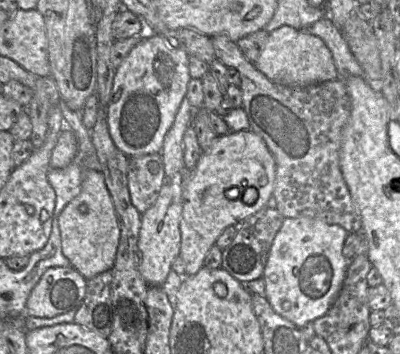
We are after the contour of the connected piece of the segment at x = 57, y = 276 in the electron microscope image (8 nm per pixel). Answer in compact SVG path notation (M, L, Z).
M71 266L47 269L27 299L26 316L52 318L79 308L87 281Z

